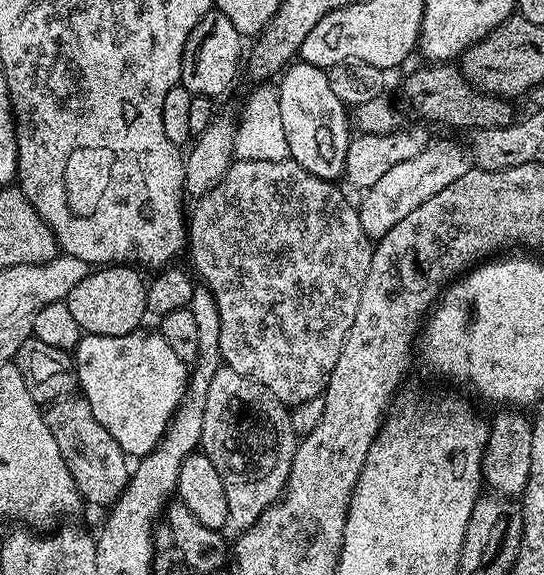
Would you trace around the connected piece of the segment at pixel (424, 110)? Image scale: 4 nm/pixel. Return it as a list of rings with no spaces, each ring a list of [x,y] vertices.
[[[437,62],[434,63],[432,66],[425,66],[429,68],[421,68],[418,72],[413,72],[410,74],[409,77],[405,80],[405,85],[401,88],[401,96],[403,99],[409,103],[409,108],[411,111],[414,112],[417,116],[422,116],[425,120],[434,120],[437,124],[446,124],[449,128],[474,128],[474,130],[480,130],[483,128],[505,128],[509,124],[514,123],[515,115],[513,116],[513,108],[508,99],[504,96],[491,96],[488,92],[478,92],[476,88],[470,85],[469,79],[465,77],[463,73],[461,73],[460,67],[454,66],[452,63],[449,62]]]

